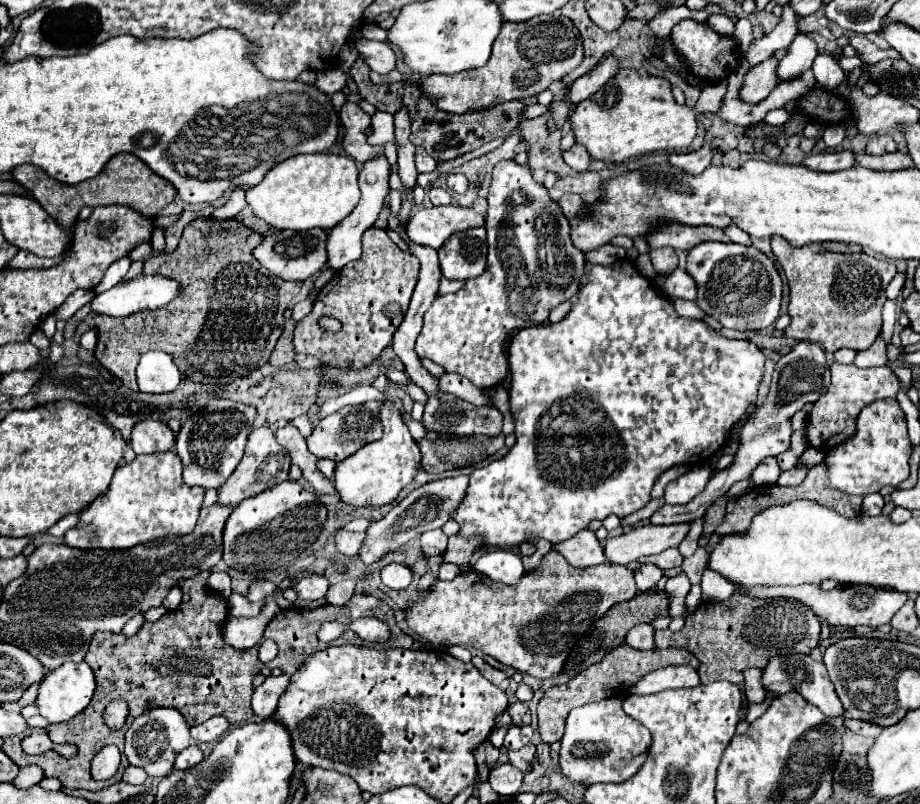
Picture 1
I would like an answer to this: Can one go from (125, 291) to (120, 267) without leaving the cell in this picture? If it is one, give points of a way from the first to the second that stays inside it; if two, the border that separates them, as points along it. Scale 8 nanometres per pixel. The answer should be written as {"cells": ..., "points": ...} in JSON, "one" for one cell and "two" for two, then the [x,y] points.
{"cells":"two","points":[[96,295],[107,292],[125,279]]}

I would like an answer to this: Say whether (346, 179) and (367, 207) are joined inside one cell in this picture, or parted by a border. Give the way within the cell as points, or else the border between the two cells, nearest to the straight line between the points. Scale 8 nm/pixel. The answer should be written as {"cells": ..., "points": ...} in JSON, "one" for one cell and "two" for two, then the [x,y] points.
{"cells":"two","points":[[342,220],[349,216],[350,212],[353,212],[354,208],[358,205],[361,196],[358,182],[359,171]]}

